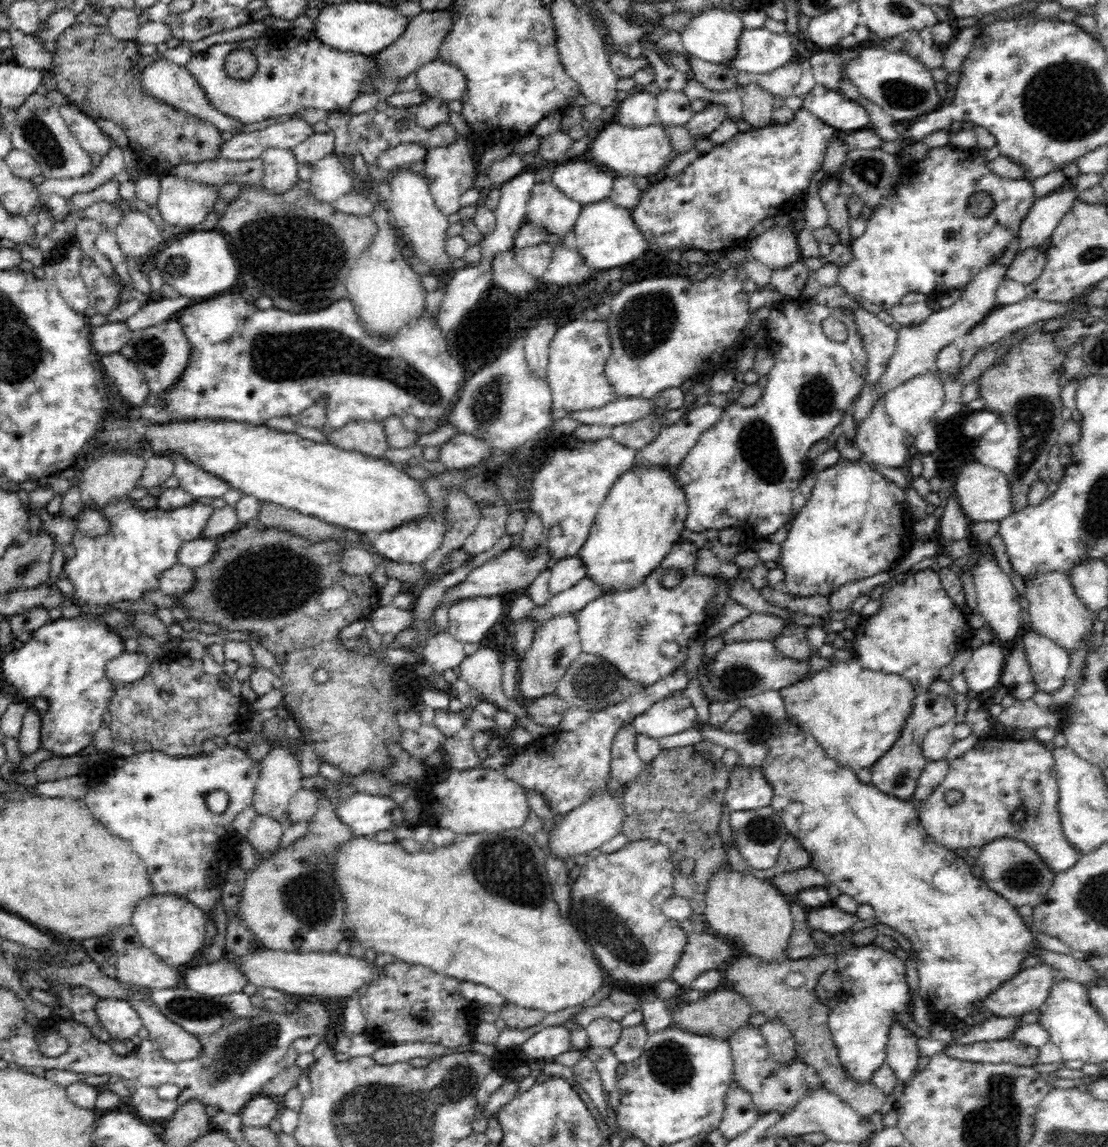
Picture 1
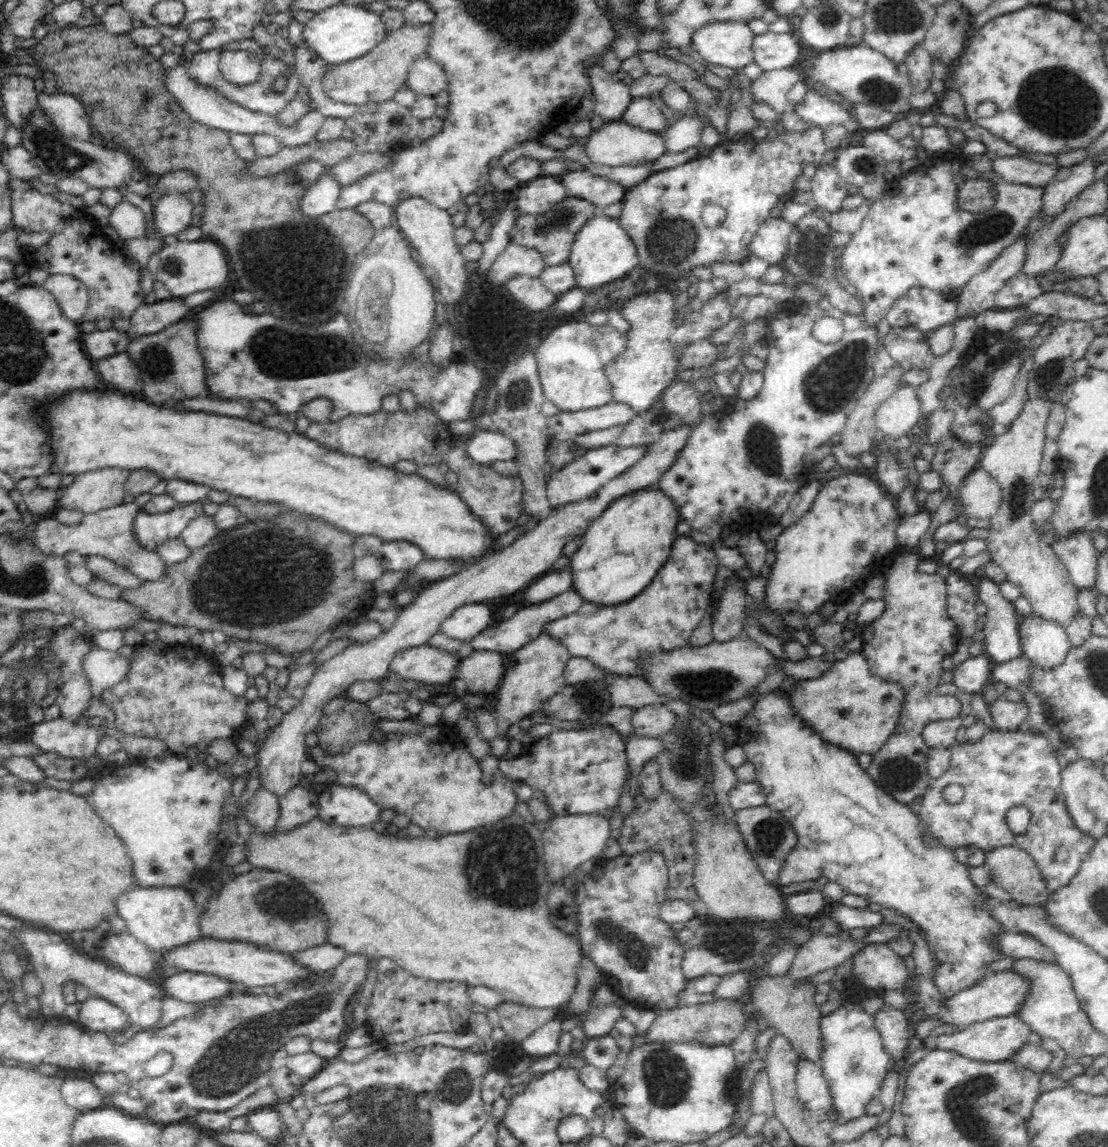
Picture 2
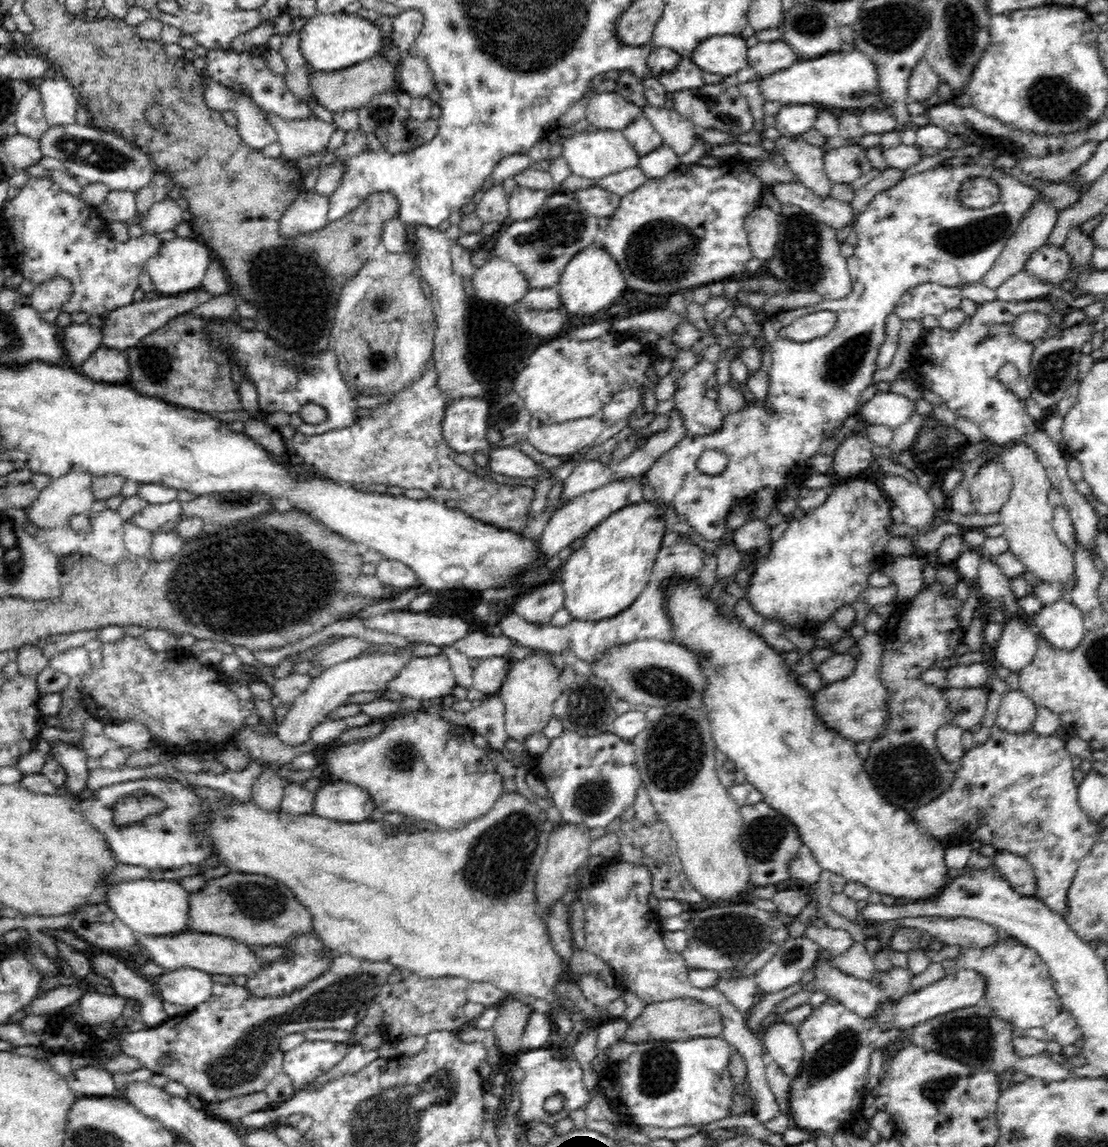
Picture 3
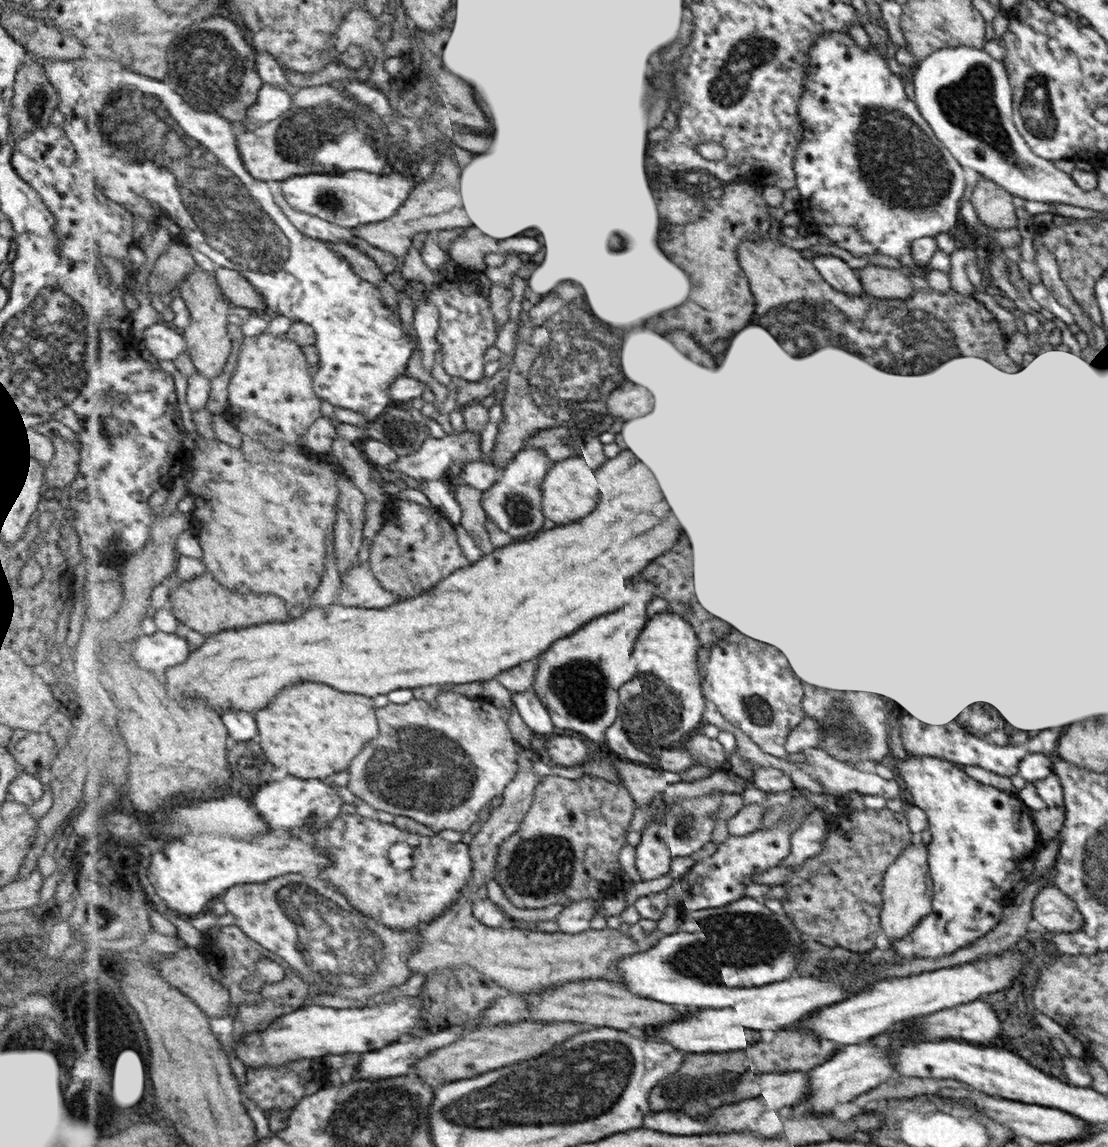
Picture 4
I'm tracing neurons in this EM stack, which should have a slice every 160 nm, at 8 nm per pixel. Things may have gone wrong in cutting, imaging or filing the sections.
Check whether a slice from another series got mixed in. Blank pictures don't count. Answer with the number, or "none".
4

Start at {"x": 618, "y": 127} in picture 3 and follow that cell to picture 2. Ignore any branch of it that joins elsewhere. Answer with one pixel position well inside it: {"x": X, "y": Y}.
{"x": 612, "y": 96}

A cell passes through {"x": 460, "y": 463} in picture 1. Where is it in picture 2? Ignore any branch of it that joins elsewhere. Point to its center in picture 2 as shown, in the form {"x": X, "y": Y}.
{"x": 484, "y": 448}

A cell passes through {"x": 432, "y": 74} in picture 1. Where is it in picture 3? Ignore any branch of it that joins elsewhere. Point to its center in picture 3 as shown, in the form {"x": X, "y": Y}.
{"x": 417, "y": 78}

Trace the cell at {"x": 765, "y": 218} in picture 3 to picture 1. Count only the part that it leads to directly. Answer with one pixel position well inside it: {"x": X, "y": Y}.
{"x": 778, "y": 248}

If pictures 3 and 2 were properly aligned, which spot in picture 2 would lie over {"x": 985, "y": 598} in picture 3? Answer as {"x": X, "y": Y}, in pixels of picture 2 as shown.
{"x": 969, "y": 601}

